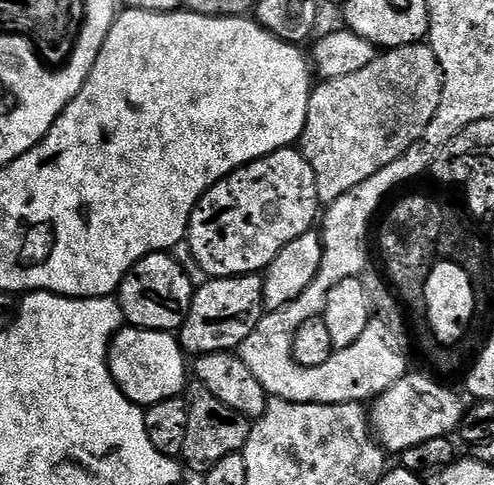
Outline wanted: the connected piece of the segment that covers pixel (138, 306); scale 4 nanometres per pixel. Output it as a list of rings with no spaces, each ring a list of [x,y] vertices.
[[[168,252],[152,253],[135,263],[121,280],[115,297],[121,303],[121,316],[134,329],[154,329],[160,333],[180,330],[193,302],[195,288],[183,267]]]

